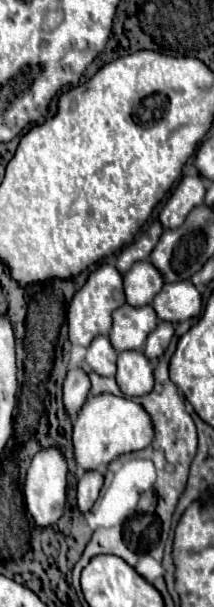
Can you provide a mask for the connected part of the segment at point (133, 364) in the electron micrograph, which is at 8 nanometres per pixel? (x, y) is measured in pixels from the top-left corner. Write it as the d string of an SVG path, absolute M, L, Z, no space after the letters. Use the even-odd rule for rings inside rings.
M125 350L117 358L117 384L127 396L143 396L153 388L153 368L141 350Z

